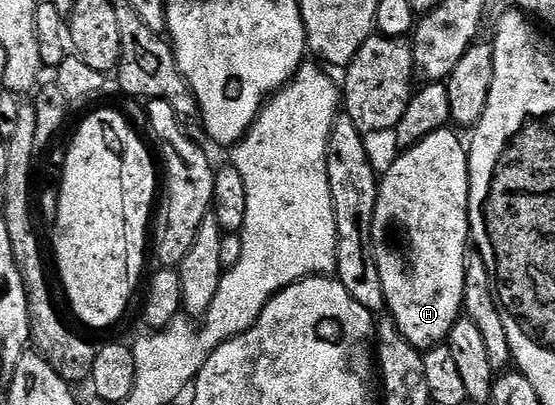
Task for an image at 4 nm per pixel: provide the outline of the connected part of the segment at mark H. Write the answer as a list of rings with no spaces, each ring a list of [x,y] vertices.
[[[444,129],[427,135],[421,142],[402,152],[403,156],[392,165],[387,171],[387,176],[382,176],[379,184],[379,196],[377,197],[377,209],[375,216],[371,218],[371,241],[373,244],[373,254],[375,264],[381,273],[381,285],[383,286],[383,298],[385,307],[388,307],[390,318],[395,320],[399,326],[399,332],[403,334],[409,342],[420,349],[430,349],[440,346],[448,338],[454,325],[464,314],[463,294],[465,293],[465,267],[467,265],[467,253],[469,250],[469,240],[471,237],[471,222],[469,221],[469,165],[467,157],[468,148],[454,135],[456,132],[451,129]]]

